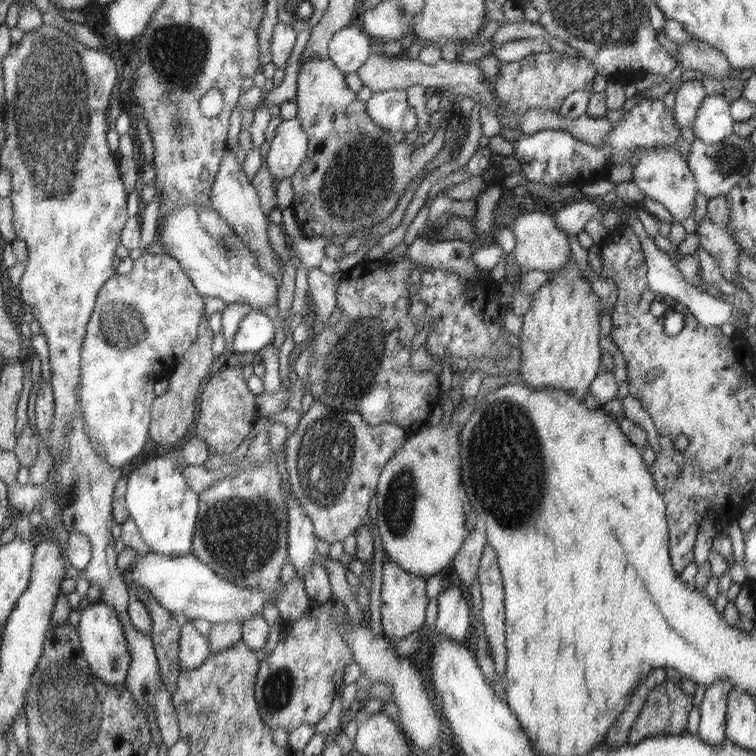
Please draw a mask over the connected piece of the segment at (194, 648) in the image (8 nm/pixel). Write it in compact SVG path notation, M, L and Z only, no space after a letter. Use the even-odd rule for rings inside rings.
M181 620L181 638L179 639L179 667L183 670L195 670L211 656L208 638L195 628L191 622Z

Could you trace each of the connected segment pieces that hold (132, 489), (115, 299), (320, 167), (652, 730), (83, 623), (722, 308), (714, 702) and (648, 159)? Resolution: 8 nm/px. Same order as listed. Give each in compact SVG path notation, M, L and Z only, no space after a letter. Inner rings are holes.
M163 450L162 456L155 456L138 466L127 479L125 494L129 516L134 518L144 542L152 553L168 556L188 556L192 554L192 536L198 520L199 494L186 482L182 469Z
M144 251L130 274L115 275L98 293L81 348L79 398L86 434L112 468L120 469L144 450L144 444L150 441L151 411L156 400L154 384L170 375L200 336L204 298L200 292L196 294L196 289L176 258Z
M304 56L304 64L300 65L300 70L297 76L297 90L296 90L296 104L297 104L297 119L301 123L301 126L308 134L308 151L304 162L298 171L290 178L291 186L294 192L293 202L291 205L291 212L296 216L301 232L306 238L314 238L314 236L326 236L326 238L332 238L337 236L350 236L358 230L369 230L374 224L388 218L390 212L398 206L398 200L400 200L400 194L404 192L404 188L408 184L412 184L416 180L416 176L428 166L428 162L438 154L438 150L444 146L444 140L446 140L445 125L440 126L438 133L421 148L413 148L413 144L405 144L403 142L395 142L393 140L393 132L383 130L382 127L378 127L372 121L372 117L366 112L366 101L360 100L358 102L358 96L356 92L352 92L346 82L344 82L344 72L338 69L338 66L329 58L316 58L316 56Z
M668 679L649 694L640 716L628 732L629 744L640 743L649 737L687 732L687 718L693 707L692 695L686 694L677 681Z
M97 602L93 605L83 605L80 614L77 634L82 642L82 653L89 664L92 673L108 685L120 685L128 678L130 659L128 640L125 638L124 627L118 619L117 612L105 603Z
M634 210L630 211L631 213L628 214L628 218L622 220L621 224L622 227L634 227L634 233L638 234L638 238L641 239L641 246L645 247L648 283L653 291L669 296L676 302L686 306L702 326L720 327L722 324L730 323L730 318L732 318L732 303L727 304L722 301L722 299L718 299L714 294L710 295L710 293L702 291L702 289L698 289L698 287L694 287L694 285L688 283L688 281L682 277L681 271L675 266L675 262L671 260L670 256L667 256L666 253L650 239L642 226L642 222L638 219L636 212Z
M726 680L714 682L705 690L705 696L699 706L701 714L697 736L709 746L721 746L725 738L728 691L734 688Z
M661 147L660 149L646 148L633 156L634 185L646 196L662 203L674 220L684 221L694 214L694 198L697 185L692 172L688 169L687 160L675 148Z

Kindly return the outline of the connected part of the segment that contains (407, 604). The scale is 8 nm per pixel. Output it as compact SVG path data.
M385 559L382 571L380 613L382 613L382 629L386 638L401 640L417 633L424 626L424 612L428 604L426 581L408 571L404 571L398 563Z

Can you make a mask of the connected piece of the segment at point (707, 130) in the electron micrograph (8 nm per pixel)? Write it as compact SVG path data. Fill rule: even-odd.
M707 95L703 98L698 112L696 112L695 122L692 128L692 137L700 138L704 143L716 144L716 142L723 142L728 136L733 134L734 119L730 116L730 103L728 103L724 96L721 95Z

